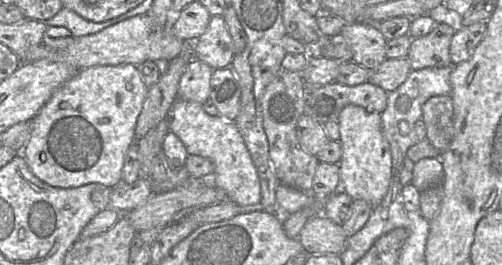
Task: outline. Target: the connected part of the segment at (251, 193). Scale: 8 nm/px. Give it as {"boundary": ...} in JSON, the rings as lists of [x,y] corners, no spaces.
{"boundary":[[[177,98],[169,113],[169,131],[180,138],[189,155],[206,157],[213,162],[216,187],[226,193],[228,200],[241,207],[241,213],[264,211],[256,167],[234,122],[207,114],[200,103]]]}

